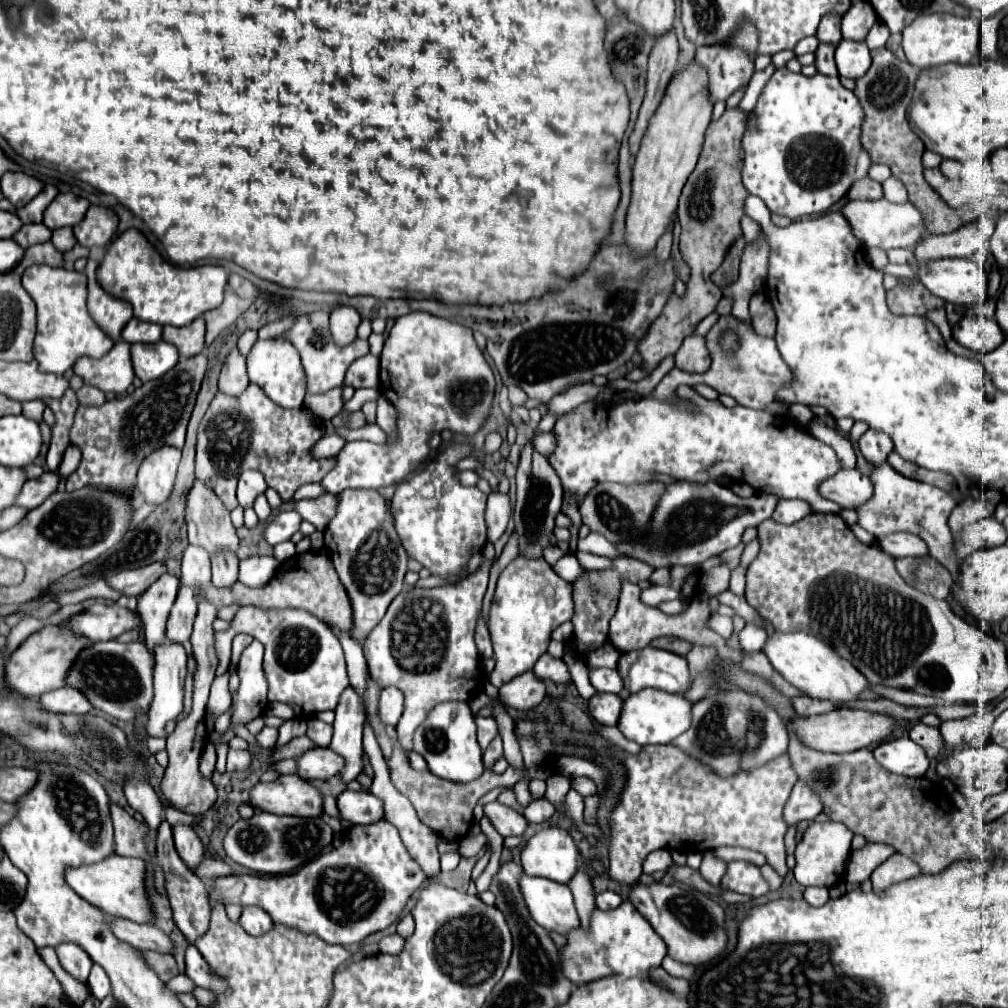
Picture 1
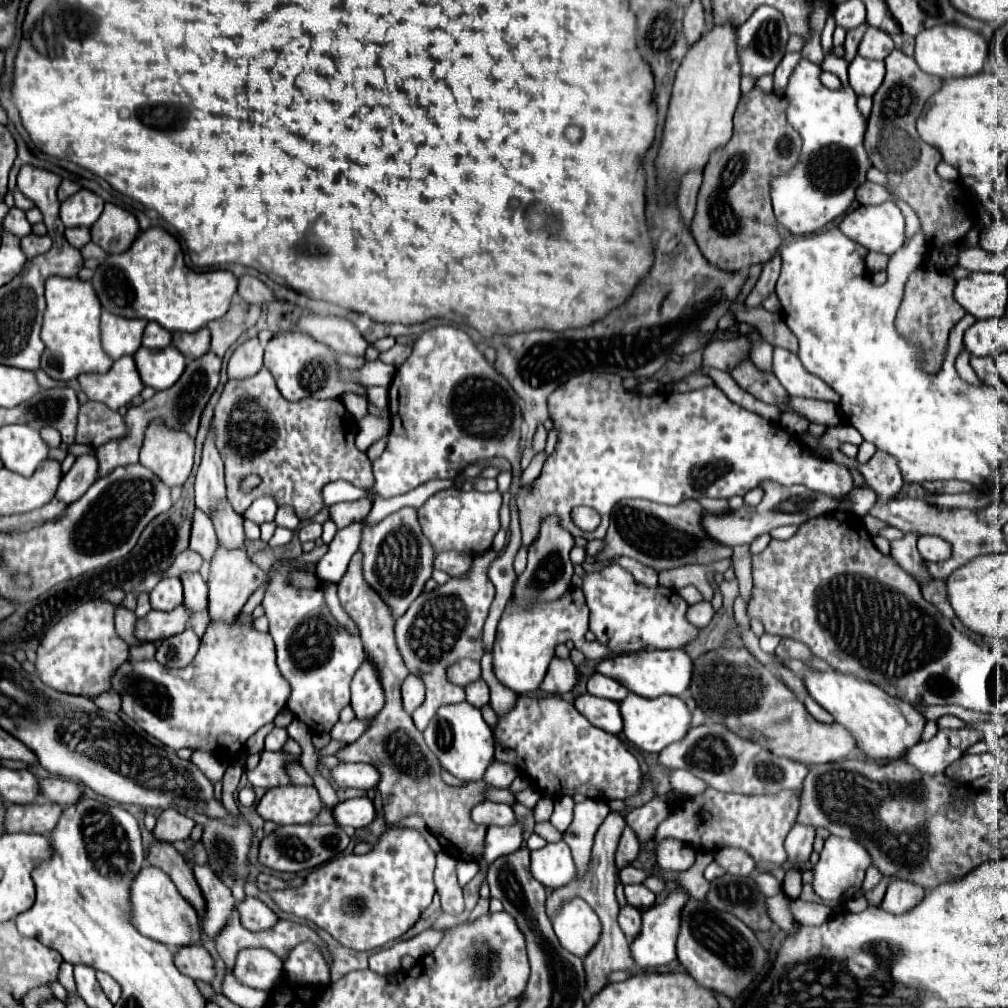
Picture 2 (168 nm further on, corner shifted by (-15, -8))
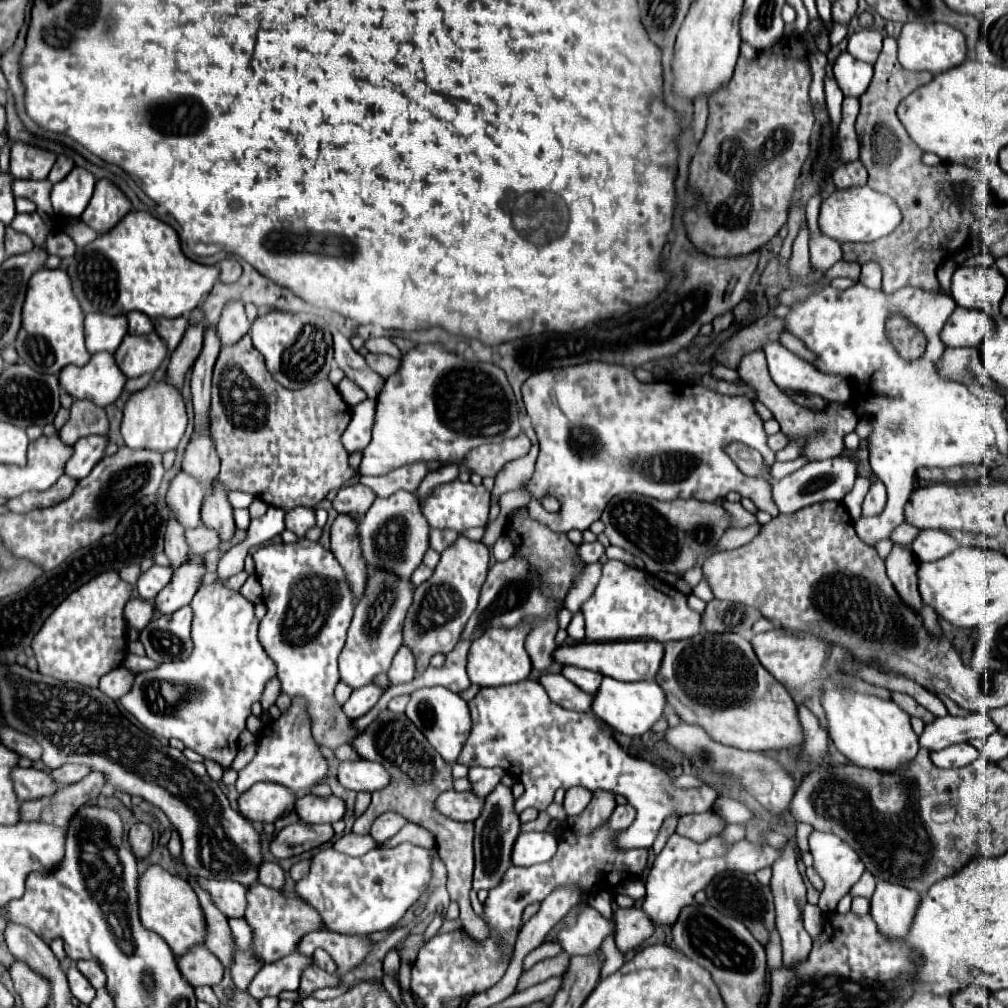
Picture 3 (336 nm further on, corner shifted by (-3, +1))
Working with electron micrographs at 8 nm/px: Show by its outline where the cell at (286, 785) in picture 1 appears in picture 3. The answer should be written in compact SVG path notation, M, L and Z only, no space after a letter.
M259 782L239 796L239 812L251 822L275 822L295 810L297 796L273 782Z

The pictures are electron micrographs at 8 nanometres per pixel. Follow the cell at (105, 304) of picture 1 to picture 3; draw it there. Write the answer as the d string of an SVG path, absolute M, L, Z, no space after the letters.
M85 316L85 344L91 354L107 350L115 352L127 334L127 318L121 316Z

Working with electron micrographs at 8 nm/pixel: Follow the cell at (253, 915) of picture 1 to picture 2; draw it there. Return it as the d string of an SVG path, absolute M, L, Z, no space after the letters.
M245 897L241 903L235 905L235 909L239 911L239 919L241 925L249 931L261 931L261 929L269 929L271 925L275 925L275 921L279 919L263 901L259 901L257 897Z

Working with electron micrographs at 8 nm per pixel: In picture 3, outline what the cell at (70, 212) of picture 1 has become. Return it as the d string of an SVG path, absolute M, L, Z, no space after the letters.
M73 168L65 180L53 186L51 202L57 216L75 216L87 208L95 188L95 178L85 168Z

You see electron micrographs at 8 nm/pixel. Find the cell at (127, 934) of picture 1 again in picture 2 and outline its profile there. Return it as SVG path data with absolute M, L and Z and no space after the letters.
M189 945L189 947L175 949L175 965L183 975L195 981L211 983L215 977L215 961L209 955L209 951L201 945Z

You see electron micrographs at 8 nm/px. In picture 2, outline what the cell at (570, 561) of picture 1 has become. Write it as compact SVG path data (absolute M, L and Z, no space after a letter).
M617 563L599 573L587 573L583 577L583 593L591 611L589 629L613 655L637 653L643 649L683 649L699 633L699 629L687 621L685 613L689 605L675 589L637 583L633 575Z

